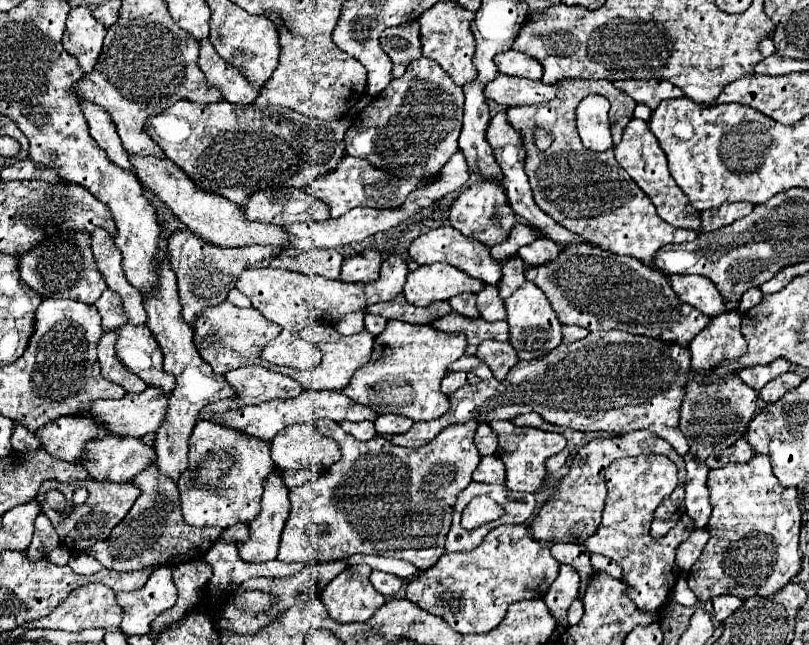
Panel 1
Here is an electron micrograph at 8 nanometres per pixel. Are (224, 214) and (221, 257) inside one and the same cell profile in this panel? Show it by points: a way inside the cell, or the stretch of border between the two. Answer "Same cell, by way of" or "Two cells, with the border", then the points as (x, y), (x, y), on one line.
Two cells, with the border (185, 228), (191, 230), (193, 234), (202, 238), (205, 242), (220, 246), (221, 248), (242, 248), (243, 246), (259, 245), (277, 247), (280, 252)

